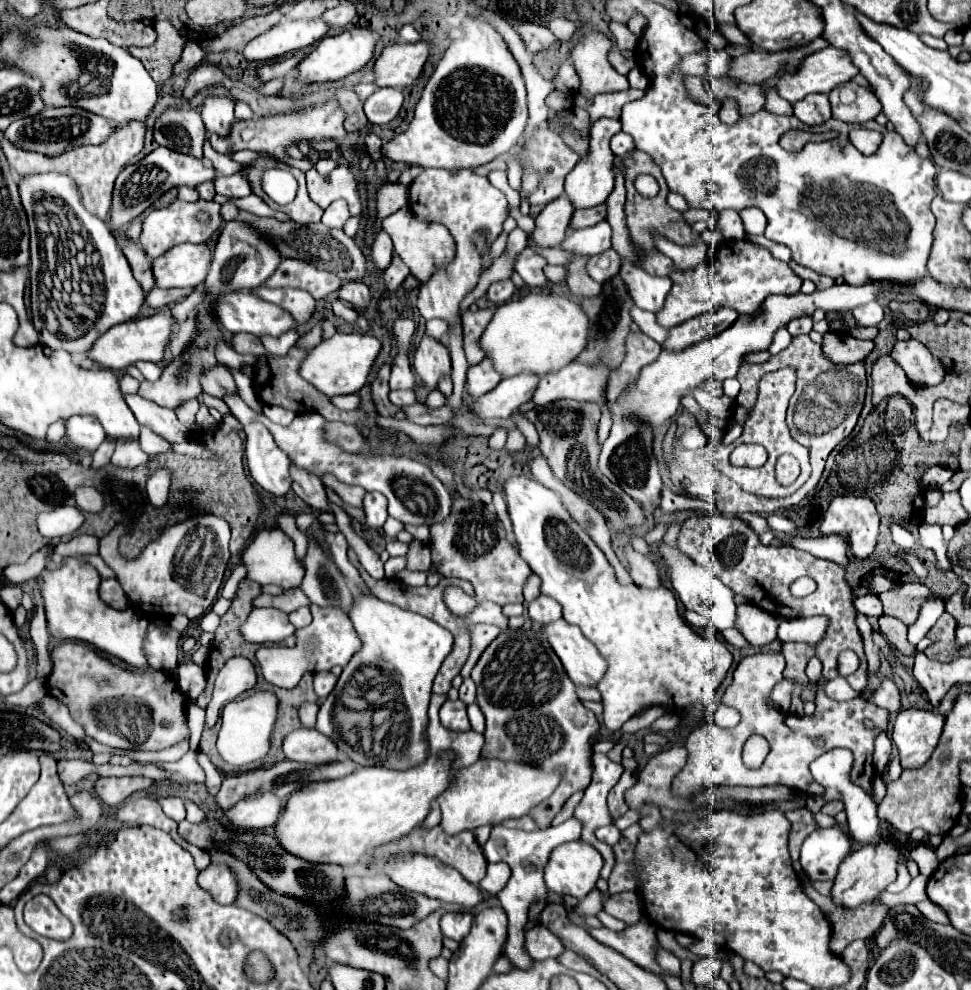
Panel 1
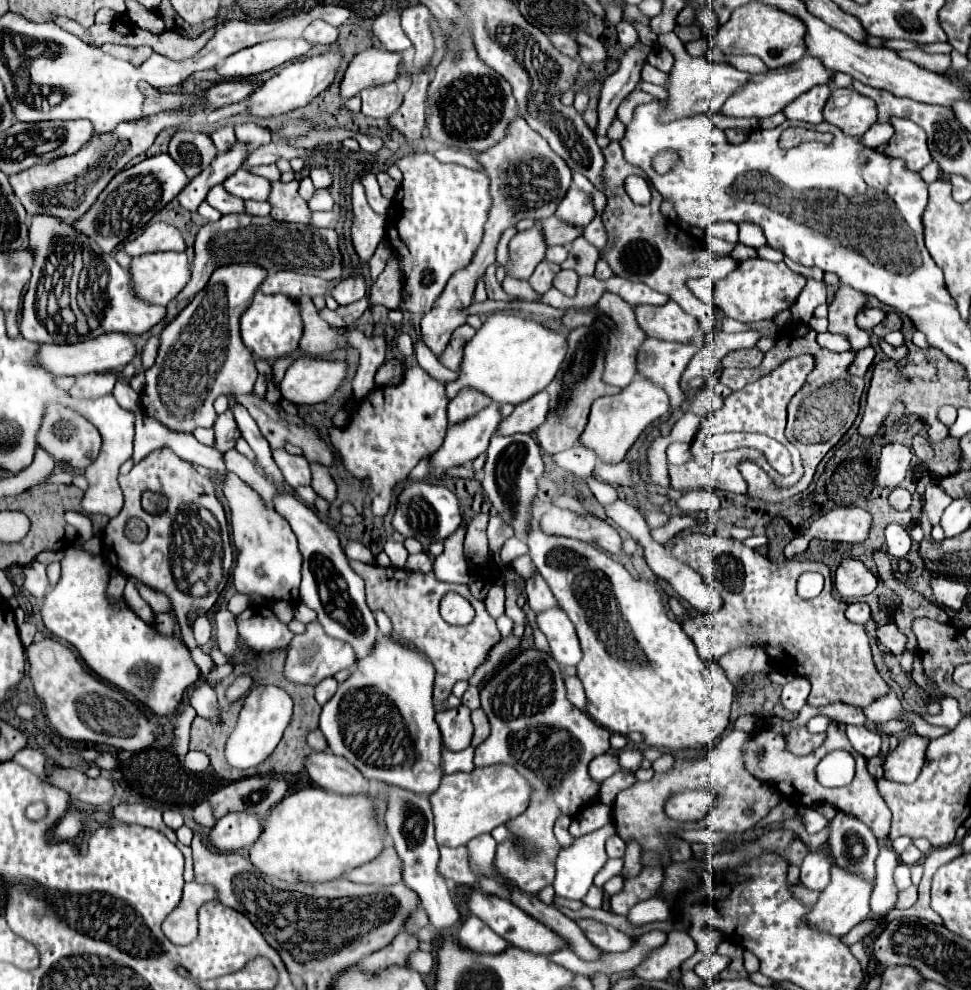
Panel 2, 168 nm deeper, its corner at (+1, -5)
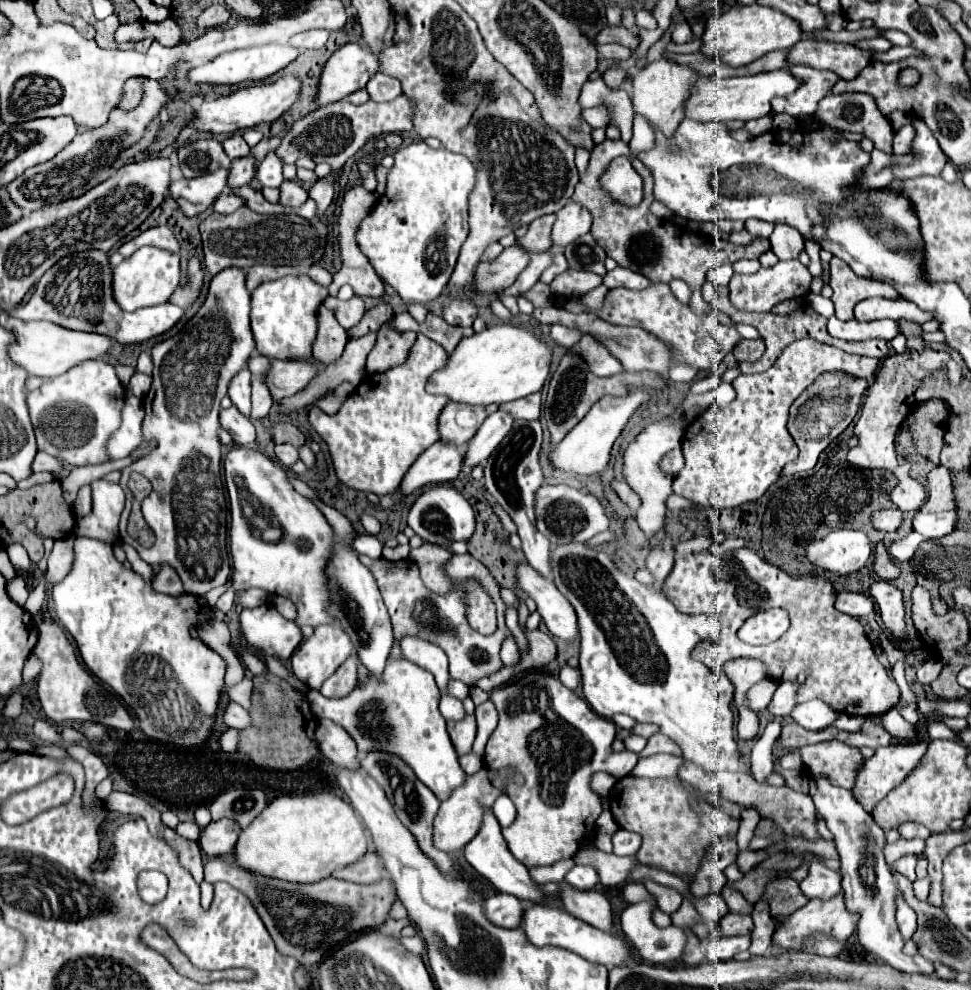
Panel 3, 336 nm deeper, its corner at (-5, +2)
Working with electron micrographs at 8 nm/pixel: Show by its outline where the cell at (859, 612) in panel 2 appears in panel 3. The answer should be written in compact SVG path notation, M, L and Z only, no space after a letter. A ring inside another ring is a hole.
M845 591L845 593L839 593L839 595L837 595L835 607L837 607L839 611L851 615L851 617L861 619L861 617L867 617L867 615L873 613L875 603L873 603L873 599L871 599L869 595L865 595L865 593L847 593L847 591Z

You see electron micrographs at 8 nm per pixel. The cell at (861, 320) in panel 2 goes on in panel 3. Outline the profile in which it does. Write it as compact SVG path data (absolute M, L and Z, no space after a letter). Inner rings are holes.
M865 299L857 303L855 307L855 319L857 321L877 321L877 319L909 319L919 325L931 319L929 313L921 311L915 303L909 303L905 299Z

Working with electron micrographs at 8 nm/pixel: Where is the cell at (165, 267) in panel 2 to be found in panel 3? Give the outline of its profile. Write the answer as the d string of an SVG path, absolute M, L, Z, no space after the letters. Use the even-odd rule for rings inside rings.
M141 247L131 257L127 257L121 265L113 269L113 291L115 299L125 311L135 311L149 305L167 303L173 291L181 283L181 257L179 253L161 251L157 247Z

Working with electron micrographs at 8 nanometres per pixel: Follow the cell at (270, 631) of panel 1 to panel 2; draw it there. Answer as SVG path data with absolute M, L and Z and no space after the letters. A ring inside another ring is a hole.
M251 606L237 616L239 636L257 654L285 650L293 632L267 606Z

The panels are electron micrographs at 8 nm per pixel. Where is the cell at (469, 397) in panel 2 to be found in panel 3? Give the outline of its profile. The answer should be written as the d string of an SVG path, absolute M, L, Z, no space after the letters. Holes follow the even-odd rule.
M449 401L439 417L441 439L447 443L465 445L479 431L485 417L485 407L469 407L465 403Z

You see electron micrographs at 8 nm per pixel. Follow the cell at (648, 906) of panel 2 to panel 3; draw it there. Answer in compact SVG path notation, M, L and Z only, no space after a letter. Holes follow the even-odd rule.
M641 901L641 903L629 905L621 915L621 927L623 927L625 939L631 943L631 947L643 961L647 961L651 965L665 965L665 963L677 961L683 955L685 945L687 945L687 935L685 935L685 929L675 927L675 925L659 929L651 919L655 909L657 909L657 905L653 901Z

